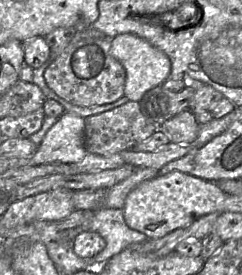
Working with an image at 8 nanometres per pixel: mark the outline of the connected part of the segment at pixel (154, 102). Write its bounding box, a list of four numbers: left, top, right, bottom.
[140,85,195,127]

